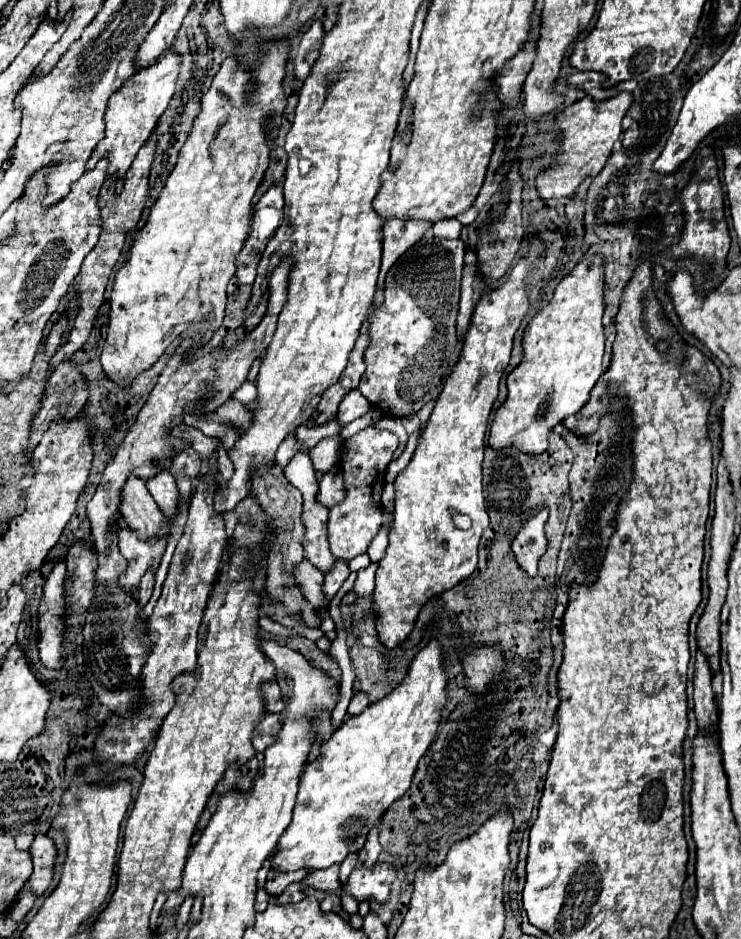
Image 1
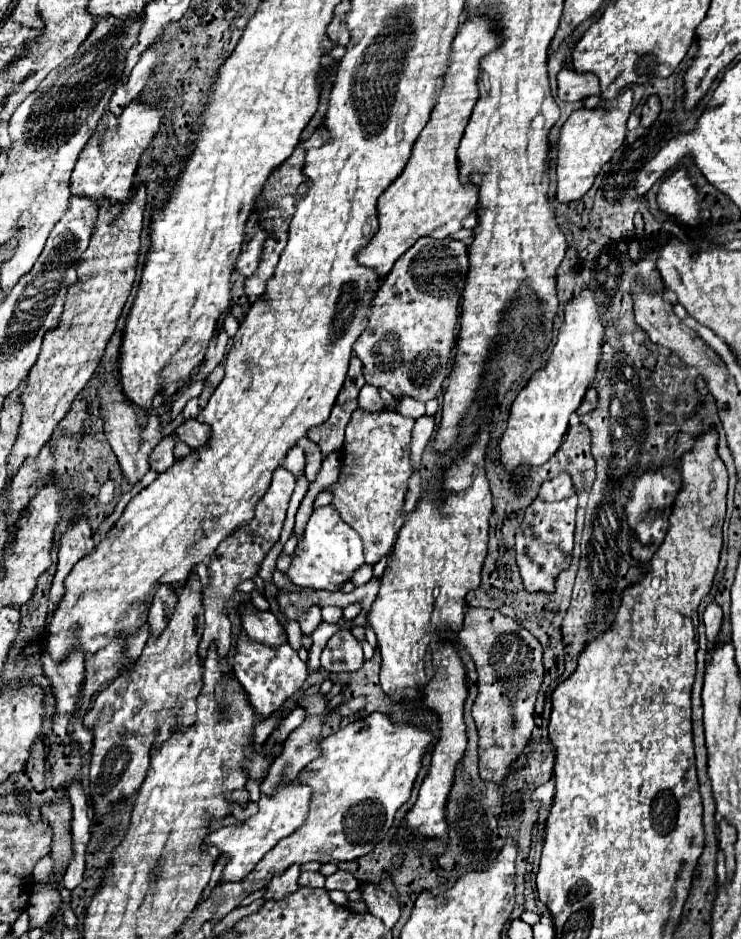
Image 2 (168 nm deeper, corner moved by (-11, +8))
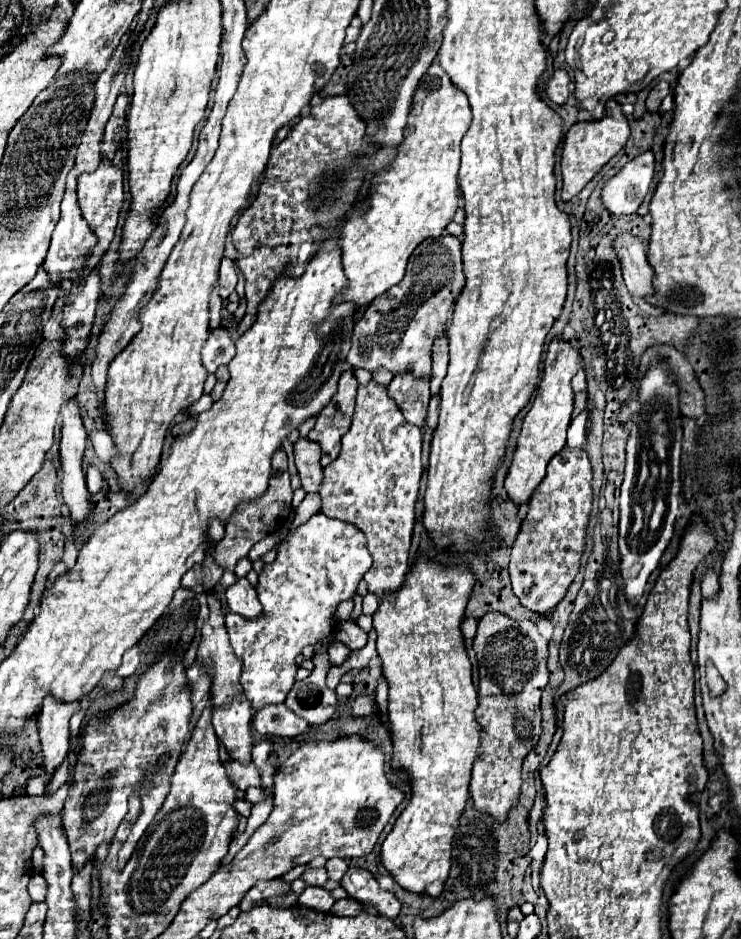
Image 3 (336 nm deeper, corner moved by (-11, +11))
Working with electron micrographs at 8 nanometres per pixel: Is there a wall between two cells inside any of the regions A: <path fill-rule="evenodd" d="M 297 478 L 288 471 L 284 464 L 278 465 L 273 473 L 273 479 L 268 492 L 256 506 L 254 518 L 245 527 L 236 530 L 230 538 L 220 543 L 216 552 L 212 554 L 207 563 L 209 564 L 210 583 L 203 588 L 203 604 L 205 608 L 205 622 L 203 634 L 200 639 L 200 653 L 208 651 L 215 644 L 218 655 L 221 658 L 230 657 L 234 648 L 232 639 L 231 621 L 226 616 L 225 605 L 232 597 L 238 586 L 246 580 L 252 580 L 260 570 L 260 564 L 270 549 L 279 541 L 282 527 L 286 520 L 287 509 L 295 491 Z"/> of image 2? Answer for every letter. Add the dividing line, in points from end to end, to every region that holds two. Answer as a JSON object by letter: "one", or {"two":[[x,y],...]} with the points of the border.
{"A":"one"}

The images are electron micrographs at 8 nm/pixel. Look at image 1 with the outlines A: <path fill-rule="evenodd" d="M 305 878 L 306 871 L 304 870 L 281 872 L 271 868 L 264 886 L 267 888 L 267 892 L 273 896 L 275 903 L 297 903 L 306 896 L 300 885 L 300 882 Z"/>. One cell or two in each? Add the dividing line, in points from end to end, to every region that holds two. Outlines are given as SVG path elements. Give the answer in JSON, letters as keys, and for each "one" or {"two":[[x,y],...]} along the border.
{"A":{"two":[[299,882],[292,882],[273,897]]}}

